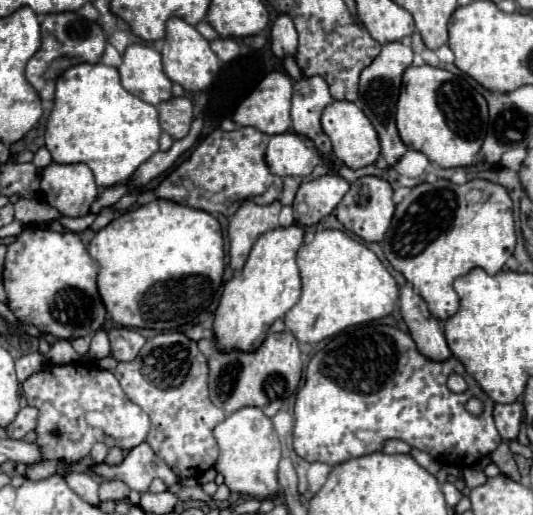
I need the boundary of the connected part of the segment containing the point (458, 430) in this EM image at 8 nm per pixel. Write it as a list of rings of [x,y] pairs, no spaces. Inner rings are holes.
[[[364,323],[356,327],[348,327],[328,341],[324,349],[320,349],[306,367],[306,383],[296,395],[294,415],[294,449],[306,461],[322,461],[328,465],[338,465],[354,457],[370,455],[374,451],[382,451],[382,443],[386,439],[402,439],[410,447],[430,453],[438,463],[448,465],[456,463],[456,467],[472,467],[480,457],[492,453],[500,445],[500,435],[494,427],[492,419],[494,401],[478,387],[478,383],[466,373],[462,363],[450,357],[444,363],[436,363],[424,359],[412,337],[390,325],[374,325]],[[450,373],[458,373],[466,379],[468,391],[462,395],[452,393],[446,387]],[[468,399],[480,399],[484,403],[482,415],[472,415],[466,411]]]

